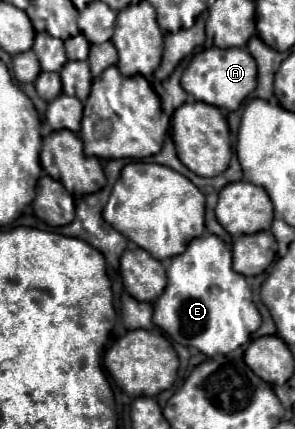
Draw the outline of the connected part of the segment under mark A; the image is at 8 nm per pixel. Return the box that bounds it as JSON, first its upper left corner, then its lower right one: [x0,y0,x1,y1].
[182,47,256,111]

